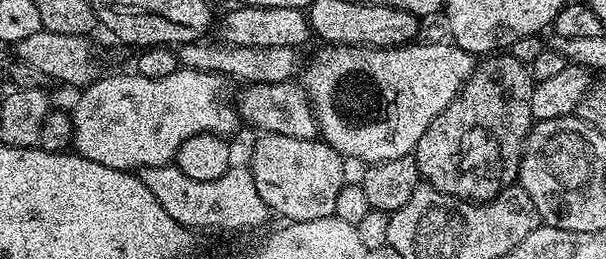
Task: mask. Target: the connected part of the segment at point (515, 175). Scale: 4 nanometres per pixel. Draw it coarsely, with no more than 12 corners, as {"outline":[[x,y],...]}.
{"outline":[[475,66],[414,150],[421,178],[483,203],[513,188],[529,66]]}

